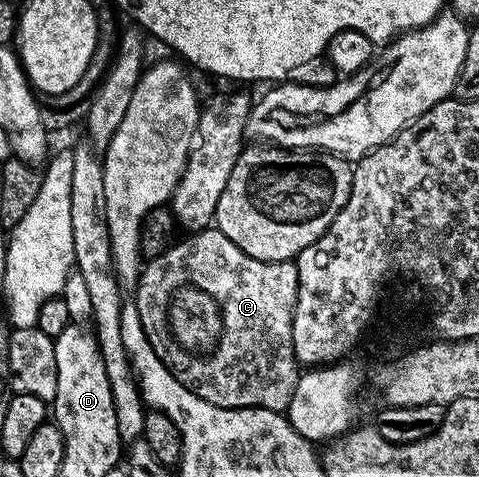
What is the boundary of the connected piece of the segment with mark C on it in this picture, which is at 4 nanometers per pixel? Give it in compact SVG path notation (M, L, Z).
M216 226L202 228L200 232L194 232L186 235L186 237L186 240L183 241L182 244L177 244L178 242L170 243L163 254L159 254L142 267L136 288L143 288L143 290L153 290L153 286L157 286L157 288L171 288L171 286L177 286L177 284L181 284L181 282L193 282L193 280L195 280L199 286L205 286L209 292L213 292L215 296L219 296L221 302L223 302L223 308L225 308L225 342L223 342L223 356L225 356L225 354L233 354L233 356L237 354L237 356L241 356L241 378L239 378L239 380L217 380L217 401L213 404L215 406L223 406L224 408L266 408L272 412L284 413L291 402L291 394L295 394L295 386L297 385L299 375L299 365L295 358L295 346L291 338L293 311L295 310L297 291L299 290L296 263L294 263L293 260L270 262L268 260L256 260L255 258L251 258L246 252L239 250L239 246L235 246L235 242L231 242L231 238L227 238L227 234L223 234Z

